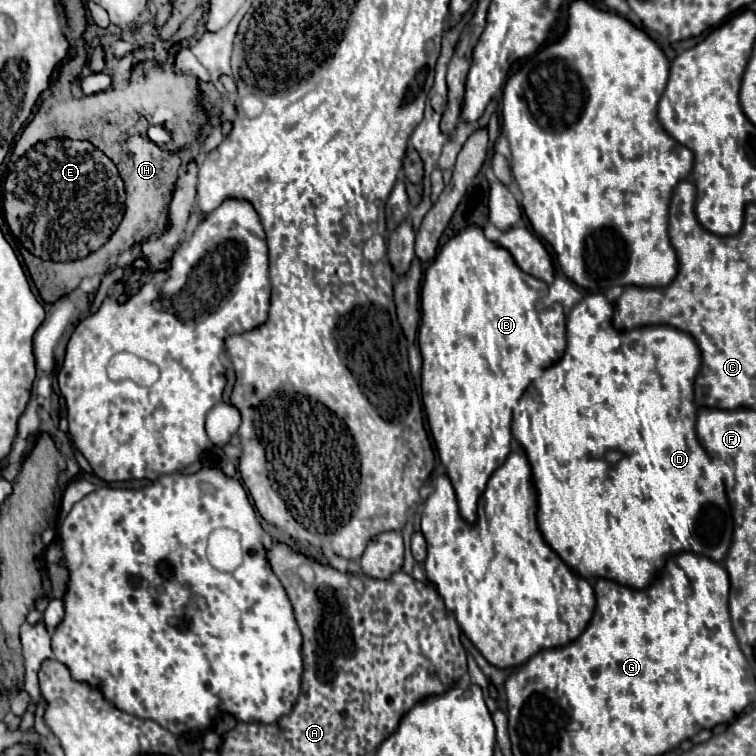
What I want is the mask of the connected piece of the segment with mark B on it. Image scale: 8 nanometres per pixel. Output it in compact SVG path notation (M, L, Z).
M475 225L467 227L465 231L461 231L453 239L449 239L443 245L441 253L435 257L435 261L425 271L425 281L423 281L423 289L421 289L421 311L423 311L423 315L421 315L421 325L419 325L419 349L421 349L421 357L423 357L421 395L423 395L423 405L425 405L425 413L427 413L429 431L433 435L439 459L445 467L445 475L451 479L451 485L455 489L461 517L467 523L477 521L477 501L479 501L481 493L485 491L485 485L487 485L489 477L493 475L493 471L497 467L501 467L511 453L511 413L513 413L513 407L517 405L517 401L521 399L525 389L531 385L533 377L537 377L537 373L541 373L541 369L545 369L545 365L549 365L549 361L557 361L557 357L561 357L561 353L565 353L565 313L563 313L563 307L559 303L553 303L549 309L539 311L537 301L545 293L547 293L547 285L543 281L537 281L537 279L529 277L527 273L523 273L515 265L515 261L511 259L509 251L505 251L503 247L487 241L483 231Z

